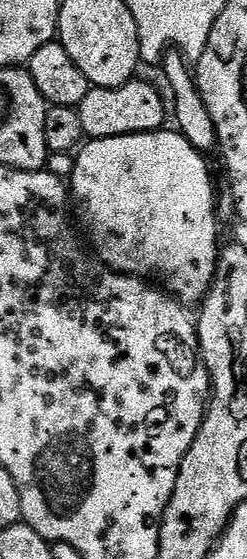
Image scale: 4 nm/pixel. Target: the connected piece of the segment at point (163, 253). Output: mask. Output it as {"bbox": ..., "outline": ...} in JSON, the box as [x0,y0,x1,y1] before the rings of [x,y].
{"bbox":[68,131,220,306],"outline":[[[166,131],[103,140],[87,139],[73,157],[74,173],[68,176],[68,191],[76,208],[78,204],[82,224],[90,235],[89,243],[98,247],[96,255],[103,264],[107,264],[112,270],[123,272],[125,276],[153,278],[175,300],[191,306],[190,304],[197,305],[206,299],[218,265],[220,243],[218,244],[216,184],[210,181],[210,172],[202,157],[205,155],[181,132]]]}

